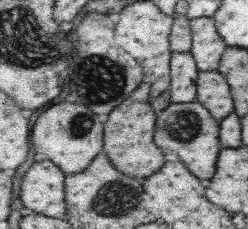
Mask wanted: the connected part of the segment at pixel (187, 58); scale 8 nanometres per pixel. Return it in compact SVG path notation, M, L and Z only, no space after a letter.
M177 52L170 57L170 103L196 101L198 67L191 52Z

